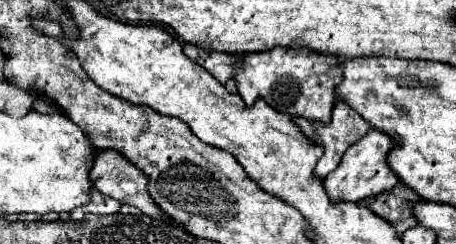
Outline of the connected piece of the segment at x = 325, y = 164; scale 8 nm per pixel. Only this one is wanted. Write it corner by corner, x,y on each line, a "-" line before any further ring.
335,100
333,116
329,124
307,120
305,116
293,116
293,122
299,126
299,130
311,138
311,142
323,146
325,154
319,158
315,166
317,176
325,176
331,170
339,166
339,160
343,158
345,150
357,142
361,136
369,132
369,122
363,120
353,108
349,108
343,100

